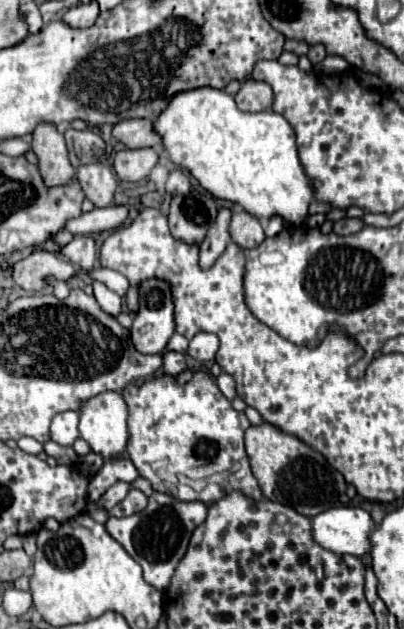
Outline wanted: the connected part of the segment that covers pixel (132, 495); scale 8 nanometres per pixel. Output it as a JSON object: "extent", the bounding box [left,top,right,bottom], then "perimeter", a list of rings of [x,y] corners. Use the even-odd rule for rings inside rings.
{"extent":[108,490,148,516],"perimeter":[[[130,490],[128,492],[128,496],[118,504],[118,506],[114,506],[108,514],[110,516],[132,516],[132,514],[138,514],[138,512],[142,512],[144,508],[146,508],[146,504],[148,504],[148,498],[144,496],[144,492],[140,492],[140,490]]]}

